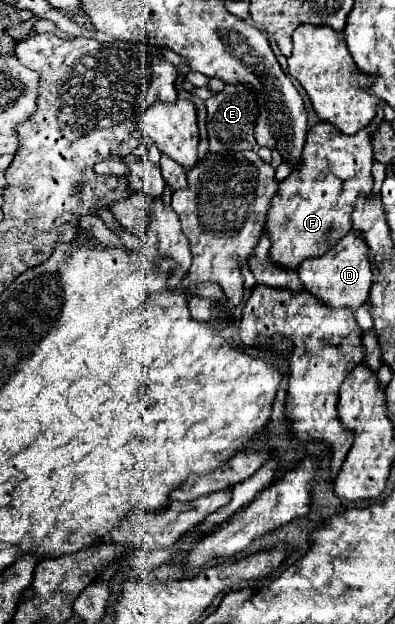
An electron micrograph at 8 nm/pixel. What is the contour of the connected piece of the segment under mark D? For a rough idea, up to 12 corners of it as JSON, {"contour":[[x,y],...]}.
{"contour":[[351,229],[297,271],[331,307],[357,309],[373,283],[369,245]]}

